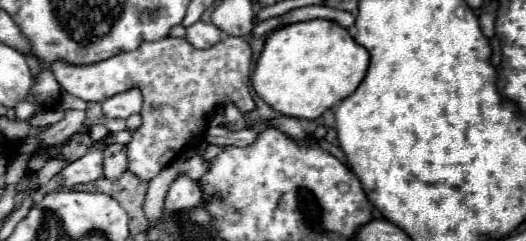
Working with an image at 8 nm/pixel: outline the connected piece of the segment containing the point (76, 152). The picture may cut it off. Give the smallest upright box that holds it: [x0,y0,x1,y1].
[59,134,91,162]

